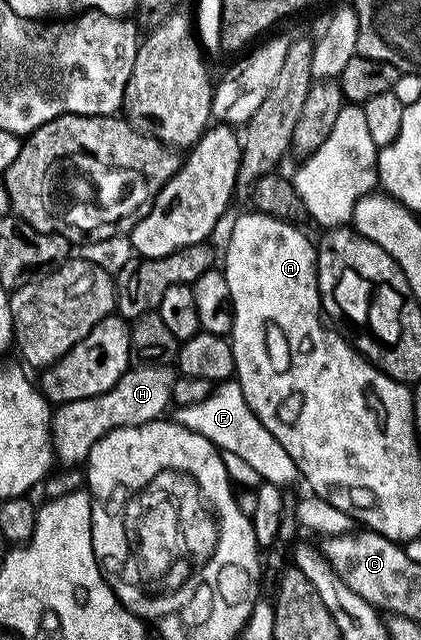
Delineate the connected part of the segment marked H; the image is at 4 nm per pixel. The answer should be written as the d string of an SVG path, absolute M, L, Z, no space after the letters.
M131 366L124 372L123 377L105 394L97 394L93 398L81 398L77 402L65 402L58 405L51 413L51 446L56 461L63 464L82 465L87 459L89 450L105 434L115 428L128 428L134 424L148 424L151 420L158 420L171 404L171 387L176 373L170 367L161 366Z

